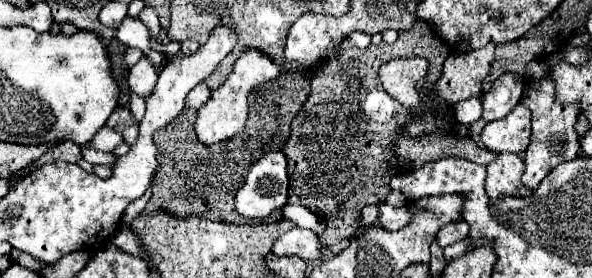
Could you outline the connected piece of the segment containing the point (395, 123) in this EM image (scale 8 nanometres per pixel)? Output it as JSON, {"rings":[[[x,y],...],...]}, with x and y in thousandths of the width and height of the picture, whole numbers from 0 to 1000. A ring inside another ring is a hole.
{"rings":[[[706,72],[693,108],[682,108],[672,122],[672,144],[666,158],[625,158],[622,173],[608,180],[601,165],[581,165],[574,180],[571,201],[564,201],[564,216],[557,209],[554,223],[544,230],[544,245],[524,281],[524,338],[517,353],[517,367],[510,374],[507,403],[497,417],[493,453],[490,453],[490,496],[480,518],[476,547],[483,554],[486,576],[486,734],[510,734],[517,748],[537,748],[537,777],[554,806],[551,813],[551,842],[541,842],[544,878],[571,878],[578,863],[591,863],[598,849],[598,820],[601,820],[601,791],[598,791],[598,748],[605,734],[611,734],[611,748],[618,734],[635,734],[635,727],[649,727],[655,691],[659,691],[659,647],[662,633],[676,626],[676,590],[672,568],[666,561],[666,511],[672,504],[672,468],[676,460],[689,460],[693,482],[703,475],[723,475],[723,453],[730,453],[726,432],[726,403],[716,410],[713,432],[696,432],[693,424],[693,396],[682,388],[679,374],[672,374],[666,353],[659,353],[639,281],[639,252],[645,230],[666,216],[666,209],[699,209],[699,201],[723,201],[723,288],[726,302],[740,295],[743,259],[747,259],[747,230],[757,209],[757,165],[747,158],[747,144],[740,129],[733,129],[733,115],[726,108],[723,86],[716,86],[713,72]],[[584,288],[605,288],[611,295],[611,324],[608,331],[595,331],[588,317]]]}

